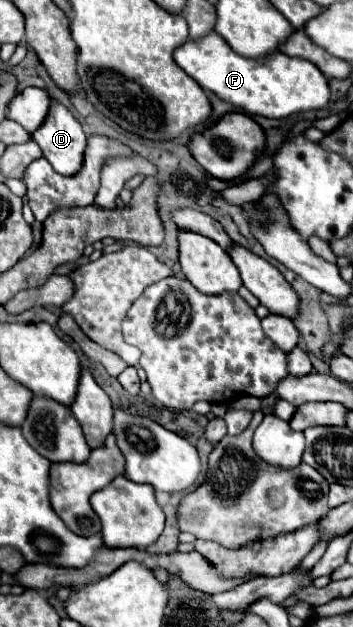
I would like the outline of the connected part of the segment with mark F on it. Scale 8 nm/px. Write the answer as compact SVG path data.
M209 33L197 41L189 39L185 45L175 49L173 59L205 91L215 93L219 99L235 105L247 115L283 119L301 111L323 109L331 97L327 77L323 77L319 67L311 65L311 61L287 57L281 51L267 59L245 59L237 55L217 33Z

